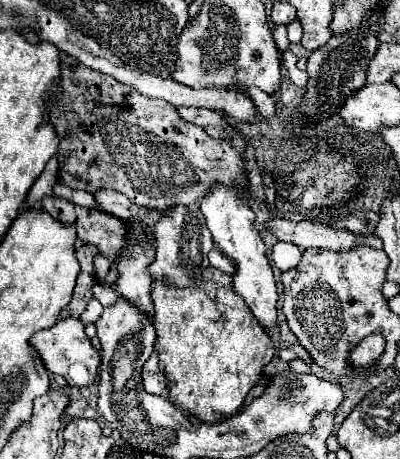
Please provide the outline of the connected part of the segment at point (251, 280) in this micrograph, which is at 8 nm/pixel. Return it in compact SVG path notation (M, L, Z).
M223 186L211 190L211 194L201 202L201 212L207 220L215 244L227 258L233 260L233 266L237 266L237 272L233 274L233 290L237 290L237 294L245 300L245 304L265 330L269 326L275 326L279 294L267 260L267 248L261 240L259 230L255 228L255 212L249 208L249 204L245 204L245 200L239 200L233 190L229 192L229 188Z

